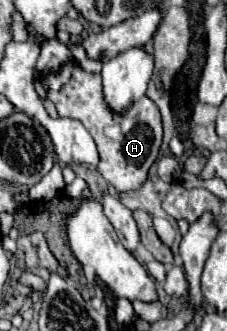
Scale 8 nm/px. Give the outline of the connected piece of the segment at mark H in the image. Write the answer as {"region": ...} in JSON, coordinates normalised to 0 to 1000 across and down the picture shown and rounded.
{"region":[[[295,193],[278,218],[189,230],[189,260],[207,266],[216,302],[242,314],[260,350],[348,363],[392,405],[410,411],[445,489],[427,495],[436,526],[507,562],[524,580],[612,574],[656,526],[656,508],[692,483],[700,441],[709,441],[709,344],[674,302],[630,290],[604,302],[559,344],[489,344],[454,308],[454,266],[436,224],[383,224],[330,193]]]}

